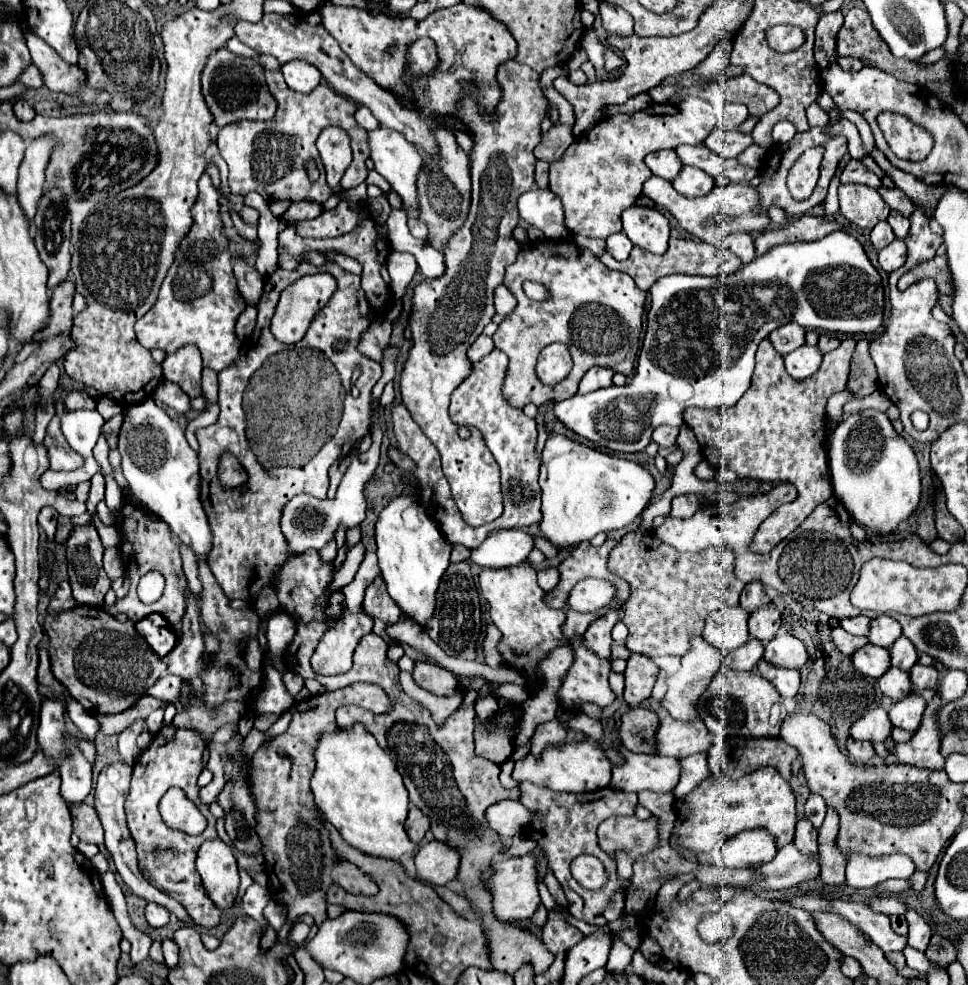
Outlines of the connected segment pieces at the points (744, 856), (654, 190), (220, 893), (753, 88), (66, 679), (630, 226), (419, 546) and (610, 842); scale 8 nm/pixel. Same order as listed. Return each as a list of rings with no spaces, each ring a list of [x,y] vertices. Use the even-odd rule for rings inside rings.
[[[746,830],[724,844],[722,858],[728,868],[754,868],[770,862],[776,852],[776,838],[768,830]]]
[[[650,176],[646,182],[644,182],[644,188],[642,188],[642,194],[648,196],[652,202],[656,202],[656,206],[662,206],[666,208],[680,224],[680,228],[684,228],[686,232],[698,236],[700,240],[704,242],[720,242],[722,238],[726,238],[728,234],[734,234],[734,232],[750,232],[750,228],[754,230],[754,234],[762,232],[764,228],[768,228],[770,224],[770,218],[768,214],[764,214],[760,210],[760,198],[758,198],[758,190],[748,186],[748,184],[728,184],[726,188],[718,188],[714,186],[712,192],[708,196],[702,196],[702,198],[684,198],[680,196],[674,188],[672,188],[672,182],[660,178],[660,176]],[[716,214],[720,214],[726,222],[724,222],[724,228],[720,226],[714,226],[714,224],[706,224],[706,220],[712,220]]]
[[[208,840],[200,846],[196,868],[202,876],[202,884],[206,888],[208,898],[212,898],[214,906],[226,910],[234,906],[240,876],[238,862],[228,844],[222,840]]]
[[[740,74],[736,78],[728,78],[722,82],[726,102],[746,104],[750,114],[762,116],[778,104],[778,92],[768,88],[766,84],[758,84],[748,74]]]
[[[76,606],[58,616],[46,614],[44,628],[50,636],[48,650],[54,676],[66,686],[70,696],[94,716],[128,710],[168,668],[166,660],[156,656],[148,642],[136,632],[132,620],[118,622],[96,606]]]
[[[630,206],[622,212],[622,224],[632,244],[652,254],[664,254],[668,250],[670,224],[660,210],[648,206]]]
[[[400,496],[380,512],[376,522],[376,542],[380,570],[388,586],[388,594],[410,620],[426,626],[434,616],[436,590],[450,564],[452,546],[444,542],[436,522],[428,518],[428,512],[424,506],[420,506],[416,496]]]
[[[634,816],[608,818],[600,824],[598,838],[602,850],[608,850],[612,858],[618,848],[624,848],[636,860],[638,856],[654,850],[658,844],[656,818],[650,818],[646,822],[640,822]]]

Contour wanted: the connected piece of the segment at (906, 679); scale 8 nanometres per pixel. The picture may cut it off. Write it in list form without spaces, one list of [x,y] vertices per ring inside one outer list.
[[[890,668],[888,674],[884,674],[884,678],[878,680],[878,684],[880,684],[880,690],[886,696],[890,696],[894,702],[898,702],[900,698],[906,698],[908,694],[914,692],[910,672],[904,672],[900,668]]]

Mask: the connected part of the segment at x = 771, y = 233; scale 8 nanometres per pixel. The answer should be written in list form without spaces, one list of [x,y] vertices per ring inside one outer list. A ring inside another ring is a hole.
[[[802,216],[798,220],[788,222],[786,226],[778,230],[764,230],[756,238],[756,254],[764,254],[770,250],[770,246],[778,246],[784,242],[810,242],[810,240],[820,240],[828,236],[830,232],[844,230],[842,226],[828,220],[828,218],[818,218],[818,216]]]

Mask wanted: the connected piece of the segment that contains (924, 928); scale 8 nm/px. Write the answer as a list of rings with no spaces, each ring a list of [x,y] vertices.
[[[908,908],[906,910],[906,920],[910,924],[910,932],[908,932],[908,946],[924,952],[928,942],[930,942],[930,926],[924,922],[924,918],[914,910],[914,908]]]

